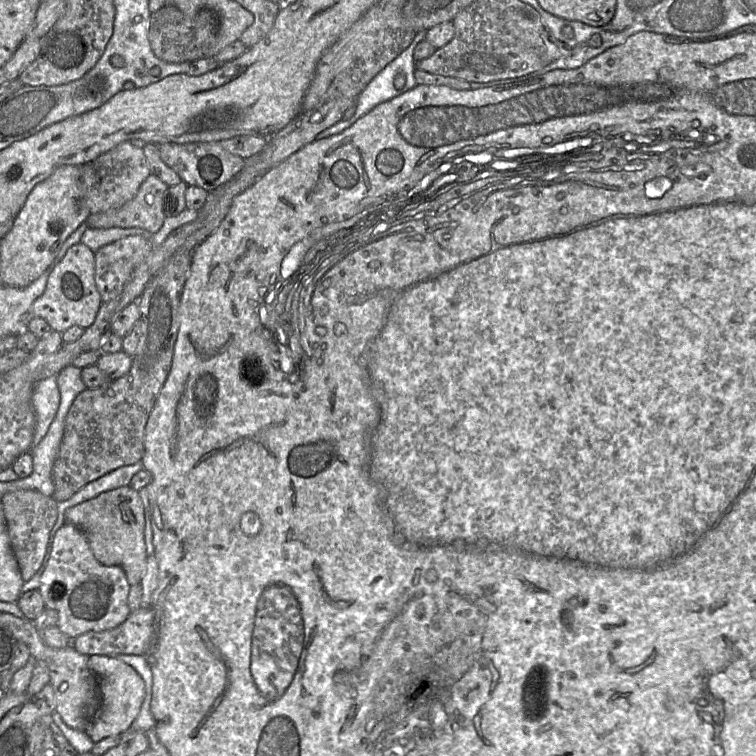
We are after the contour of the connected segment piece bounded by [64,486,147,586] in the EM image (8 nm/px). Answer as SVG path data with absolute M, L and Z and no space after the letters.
M123 486L99 494L65 511L65 523L76 526L86 537L95 558L105 566L120 566L130 586L139 584L146 570L145 512L138 491Z

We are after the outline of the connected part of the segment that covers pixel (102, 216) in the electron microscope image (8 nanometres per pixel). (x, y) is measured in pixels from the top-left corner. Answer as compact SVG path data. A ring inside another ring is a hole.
M150 174L137 194L123 206L106 212L90 214L86 224L90 228L142 228L153 235L166 218L169 186Z

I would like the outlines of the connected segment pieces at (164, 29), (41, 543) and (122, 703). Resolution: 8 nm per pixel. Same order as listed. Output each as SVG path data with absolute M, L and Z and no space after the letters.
M165 6L151 14L148 39L153 53L160 60L168 63L193 62L201 58L209 58L208 52L214 46L219 30L220 17L213 9L204 8L193 17L188 17L176 6Z
M16 490L2 497L8 536L22 579L30 580L40 568L46 553L49 534L58 517L58 502L36 490Z
M90 655L88 665L98 677L98 699L85 733L96 743L105 737L121 735L129 729L139 714L145 684L132 666L110 655Z

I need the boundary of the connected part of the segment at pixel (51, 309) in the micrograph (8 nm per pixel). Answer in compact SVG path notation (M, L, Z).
M81 242L71 246L50 273L45 291L34 301L30 309L30 317L44 319L53 331L61 334L72 326L89 328L94 323L102 304L95 282L94 254Z

